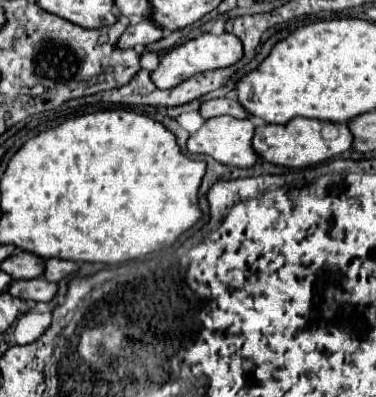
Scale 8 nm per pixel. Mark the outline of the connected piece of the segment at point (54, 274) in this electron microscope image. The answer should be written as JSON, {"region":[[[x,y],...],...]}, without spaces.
{"region":[[[55,258],[55,260],[47,260],[43,278],[51,280],[51,282],[59,282],[61,278],[65,278],[65,276],[69,276],[69,274],[75,274],[77,270],[79,270],[79,264],[69,262],[69,260],[59,260],[59,258]]]}

